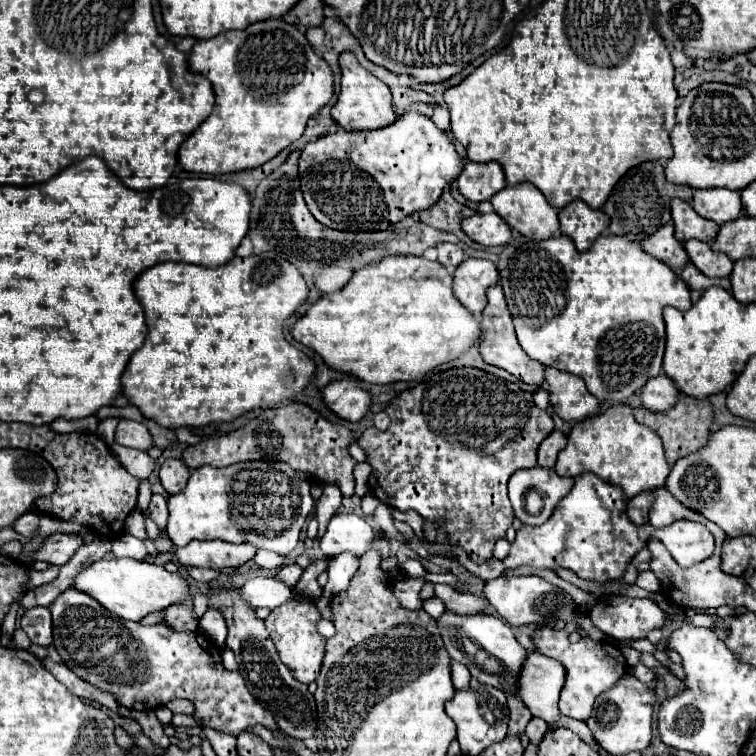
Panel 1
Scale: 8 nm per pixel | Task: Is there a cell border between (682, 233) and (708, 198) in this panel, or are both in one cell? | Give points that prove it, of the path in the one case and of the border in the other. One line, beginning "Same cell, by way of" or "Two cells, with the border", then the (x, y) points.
Two cells, with the border (691, 202), (692, 208), (694, 208), (694, 210), (700, 216), (703, 216), (708, 220), (713, 220), (715, 223), (718, 223), (720, 225)

